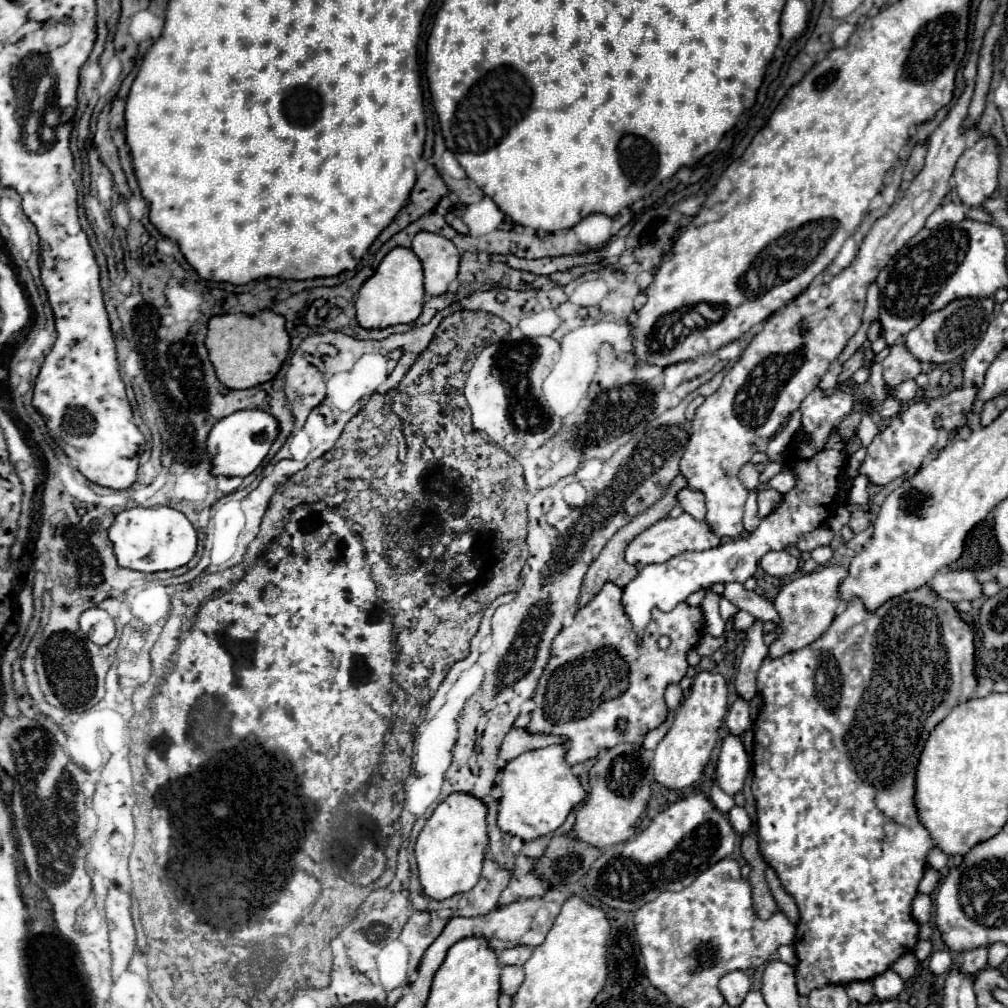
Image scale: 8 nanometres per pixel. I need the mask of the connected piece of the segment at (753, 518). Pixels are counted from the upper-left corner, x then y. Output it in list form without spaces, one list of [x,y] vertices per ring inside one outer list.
[[[757,489],[749,491],[749,497],[747,497],[747,503],[745,503],[743,525],[745,525],[747,533],[753,533],[759,527],[759,521],[761,521],[761,517],[757,515],[757,493],[759,493]]]

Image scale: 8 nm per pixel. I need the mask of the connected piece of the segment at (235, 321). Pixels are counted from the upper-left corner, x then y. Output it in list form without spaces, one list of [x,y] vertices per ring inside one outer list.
[[[263,309],[257,315],[215,315],[209,319],[205,345],[219,381],[229,389],[249,389],[273,379],[279,373],[289,353],[289,333],[285,329],[283,317],[271,309]]]

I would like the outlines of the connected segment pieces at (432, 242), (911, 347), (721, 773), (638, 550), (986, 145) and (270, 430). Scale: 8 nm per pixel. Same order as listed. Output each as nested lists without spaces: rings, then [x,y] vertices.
[[[419,231],[411,249],[423,263],[427,295],[443,295],[459,269],[459,249],[443,235]]]
[[[957,299],[951,301],[947,307],[927,315],[913,331],[907,333],[905,337],[905,347],[907,351],[919,359],[921,363],[951,363],[967,355],[983,333],[987,331],[989,321],[993,319],[993,299]]]
[[[727,733],[723,739],[721,757],[719,757],[719,765],[717,765],[719,787],[725,793],[735,795],[737,791],[743,789],[747,769],[749,769],[749,757],[747,757],[747,751],[745,751],[741,739],[737,735]]]
[[[681,513],[677,519],[663,519],[657,521],[655,525],[647,527],[643,533],[639,533],[625,549],[625,561],[629,565],[639,565],[645,567],[649,563],[663,563],[669,561],[671,557],[677,557],[679,553],[687,553],[687,551],[705,551],[711,549],[715,545],[719,545],[719,537],[711,531],[711,527],[707,523],[695,521],[691,515]]]
[[[993,137],[979,139],[959,157],[953,171],[953,185],[961,203],[965,207],[981,207],[997,189],[997,171],[997,141]]]
[[[253,409],[237,411],[229,417],[219,419],[207,435],[207,453],[211,461],[211,473],[225,475],[225,477],[247,477],[265,459],[277,433],[279,433],[279,423],[265,411],[253,411]]]

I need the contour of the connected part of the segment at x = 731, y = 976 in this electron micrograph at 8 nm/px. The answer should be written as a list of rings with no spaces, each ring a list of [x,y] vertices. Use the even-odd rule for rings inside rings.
[[[731,971],[719,979],[719,991],[729,1007],[741,1005],[743,997],[749,993],[749,987],[751,987],[751,979],[747,977],[745,971]]]

